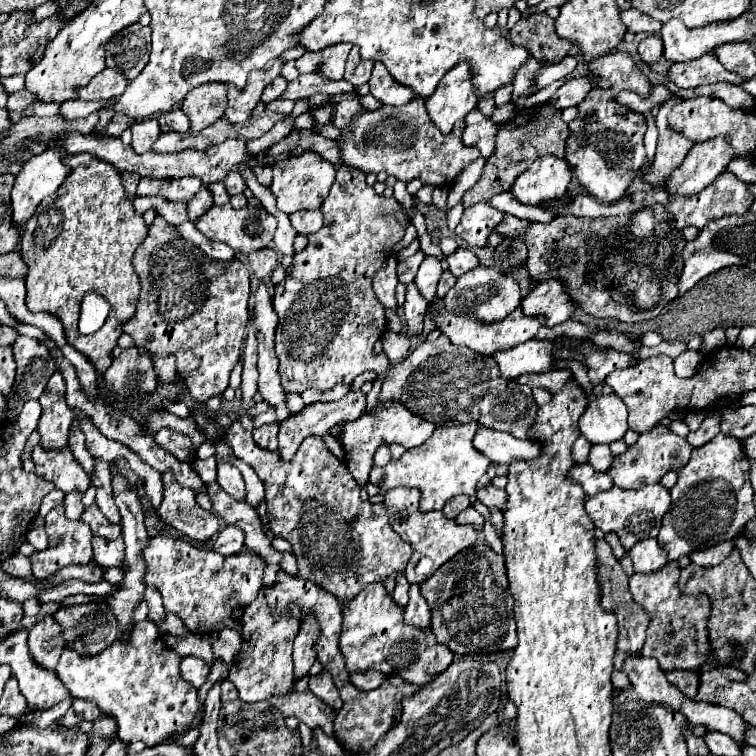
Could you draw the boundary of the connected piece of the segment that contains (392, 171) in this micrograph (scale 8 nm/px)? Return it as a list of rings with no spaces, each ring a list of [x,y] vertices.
[[[414,98],[412,102],[392,108],[382,106],[376,112],[362,110],[348,130],[342,130],[342,158],[344,164],[358,168],[362,172],[386,172],[398,180],[418,178],[430,186],[446,186],[452,182],[466,164],[480,156],[475,146],[467,146],[462,141],[464,120],[458,120],[450,134],[442,134],[424,108],[424,98]]]

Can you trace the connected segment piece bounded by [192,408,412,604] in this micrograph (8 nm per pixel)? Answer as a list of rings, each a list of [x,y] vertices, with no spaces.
[[[202,408],[192,410],[192,416],[210,440],[224,434],[234,456],[250,464],[264,482],[270,530],[274,536],[292,544],[298,562],[298,578],[312,580],[334,594],[342,604],[372,582],[382,582],[388,592],[394,590],[394,580],[404,572],[412,546],[390,528],[384,504],[370,504],[360,498],[360,486],[352,480],[346,464],[326,448],[322,438],[306,438],[294,458],[284,462],[278,452],[260,448],[252,440],[252,434],[242,430],[238,420],[228,430],[220,432]]]

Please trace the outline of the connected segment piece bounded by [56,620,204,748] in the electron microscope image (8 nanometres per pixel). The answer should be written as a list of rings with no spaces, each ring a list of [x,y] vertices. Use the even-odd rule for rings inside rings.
[[[144,620],[144,622],[138,622],[130,630],[128,638],[116,638],[100,654],[82,656],[82,654],[66,648],[62,652],[62,656],[60,656],[56,674],[58,674],[58,678],[62,680],[62,684],[68,688],[68,692],[72,696],[96,702],[98,708],[104,714],[116,718],[118,738],[120,740],[124,740],[124,742],[138,742],[140,740],[146,746],[174,742],[174,744],[180,744],[184,748],[192,748],[196,744],[196,736],[200,734],[200,724],[202,724],[202,718],[204,718],[204,706],[200,704],[198,690],[192,688],[192,684],[188,684],[180,676],[178,666],[180,666],[180,654],[164,644],[164,640],[162,640],[162,636],[160,636],[154,622]],[[198,712],[200,712],[200,724],[192,726]]]

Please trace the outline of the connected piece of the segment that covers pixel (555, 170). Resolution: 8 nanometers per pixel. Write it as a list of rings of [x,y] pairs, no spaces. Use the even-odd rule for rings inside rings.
[[[544,156],[532,162],[532,166],[516,178],[510,192],[520,204],[538,206],[554,198],[562,198],[568,190],[572,172],[566,160],[556,156]]]

